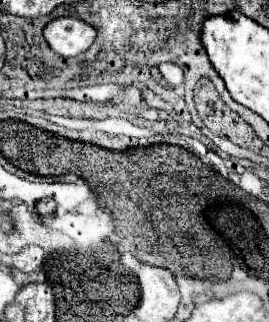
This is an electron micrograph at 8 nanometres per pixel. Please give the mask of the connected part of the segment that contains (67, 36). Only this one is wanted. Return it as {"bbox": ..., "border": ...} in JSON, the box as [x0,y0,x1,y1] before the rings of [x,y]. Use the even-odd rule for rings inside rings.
{"bbox":[43,17,97,57],"border":[[[59,17],[45,27],[43,35],[55,53],[63,57],[75,57],[91,47],[97,37],[97,31],[93,29],[93,25],[81,19]]]}

